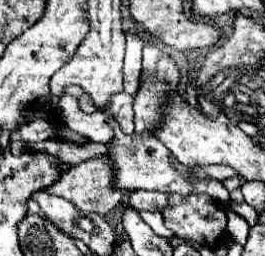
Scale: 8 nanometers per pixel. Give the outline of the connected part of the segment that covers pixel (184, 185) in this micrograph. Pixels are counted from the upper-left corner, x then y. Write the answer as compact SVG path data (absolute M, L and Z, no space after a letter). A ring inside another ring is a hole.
M110 117L108 125L114 129L114 139L110 143L110 167L114 173L114 187L120 191L162 191L162 193L208 193L220 203L230 201L228 189L220 181L200 181L200 183L190 183L186 175L192 171L186 165L180 165L168 149L156 139L156 137L140 137L140 135L124 135L120 125Z

